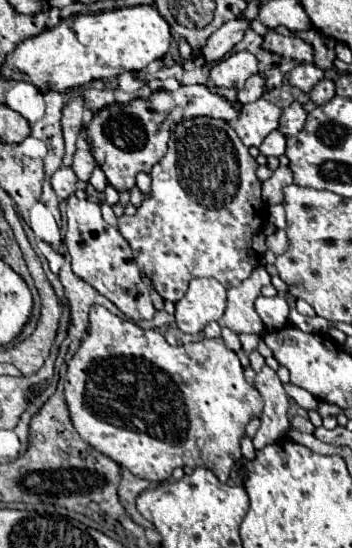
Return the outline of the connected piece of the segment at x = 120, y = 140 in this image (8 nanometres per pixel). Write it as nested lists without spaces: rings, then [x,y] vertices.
[[[179,86],[173,92],[153,92],[149,98],[137,98],[129,104],[111,104],[103,110],[93,112],[91,124],[87,124],[85,136],[89,140],[89,150],[93,154],[95,166],[101,168],[107,176],[107,182],[121,194],[129,192],[135,186],[135,176],[139,172],[149,174],[151,168],[165,156],[169,132],[185,120],[191,118],[221,118],[235,120],[239,114],[231,108],[227,98],[213,94],[207,86]]]

